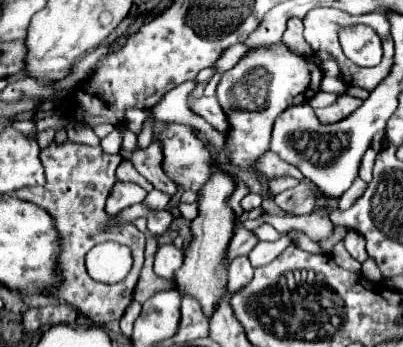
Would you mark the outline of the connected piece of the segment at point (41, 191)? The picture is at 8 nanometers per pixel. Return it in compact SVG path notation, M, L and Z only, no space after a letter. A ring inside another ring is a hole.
M50 142L46 148L40 150L40 160L46 170L46 184L38 188L18 190L16 196L26 202L40 204L56 218L56 228L60 230L60 236L62 236L62 254L58 260L60 260L60 266L64 268L64 282L60 286L58 298L74 304L92 322L120 320L124 314L124 306L130 306L132 302L132 290L138 282L140 270L144 264L144 246L146 246L146 236L140 230L136 230L132 224L104 230L104 226L110 220L108 214L104 212L104 202L116 182L116 168L122 162L122 156L106 154L100 146L92 148L86 144L74 144L74 142L64 142L64 144ZM104 240L126 244L132 250L134 266L132 266L132 272L124 278L124 282L102 284L92 280L86 272L86 266L84 266L86 252Z

